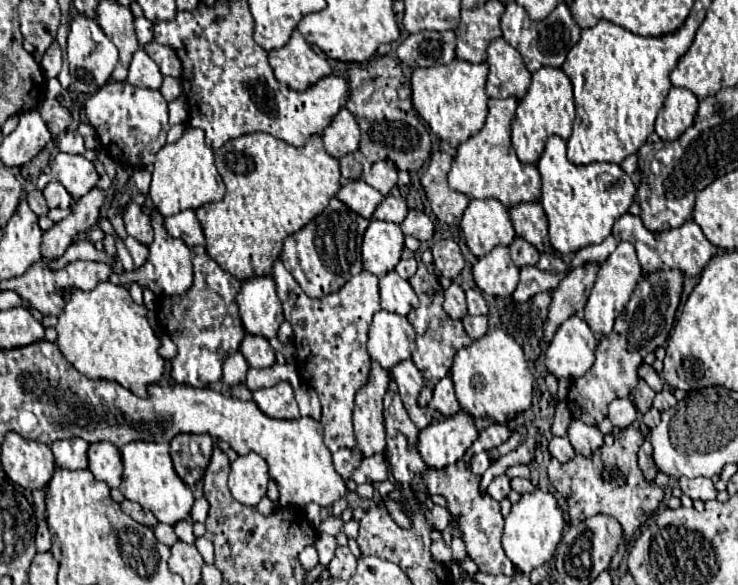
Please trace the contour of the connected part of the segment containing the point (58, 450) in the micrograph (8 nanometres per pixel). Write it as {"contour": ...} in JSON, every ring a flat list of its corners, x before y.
{"contour":[[82,438,72,440,58,440,52,444,52,454,58,468,66,470,78,470,88,468,88,444,82,442]]}

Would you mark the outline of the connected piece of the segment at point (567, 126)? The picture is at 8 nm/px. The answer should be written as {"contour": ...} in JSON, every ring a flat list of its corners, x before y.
{"contour":[[544,66,532,74,532,84,528,94,518,102,516,116,512,122,512,144,522,164,536,164,544,152,546,140,550,136,560,136,562,140,570,138,574,124,574,96,572,82,560,68]]}

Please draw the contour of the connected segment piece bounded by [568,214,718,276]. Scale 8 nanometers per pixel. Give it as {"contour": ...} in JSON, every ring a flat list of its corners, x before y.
{"contour":[[624,214,622,218,618,218,618,222,612,228,612,234,602,244,578,250,574,254,574,260,570,262,568,270,576,268,576,266,582,266,586,262,604,262,604,258,608,258,608,254,612,254,616,250,618,242,622,242,622,240,630,242,636,248,636,254,638,254,638,260,640,260,644,276,650,274,650,272,656,272,656,270,680,270,684,276,698,276,704,270,704,266,710,262,710,258,716,254,716,250,718,250,714,244,710,244,706,240,706,236,702,234,700,226,694,220,686,220,680,228,652,234,642,224,642,220,638,216]]}

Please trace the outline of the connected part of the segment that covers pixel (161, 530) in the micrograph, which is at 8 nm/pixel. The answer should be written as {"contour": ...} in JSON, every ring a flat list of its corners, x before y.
{"contour":[[158,522,158,524,152,528,152,532,154,532,154,536,156,536,162,544,166,544,166,546,172,546,172,544,178,540,178,536,174,534,174,528,172,528,172,526,166,526,166,524,162,524,162,522]]}

